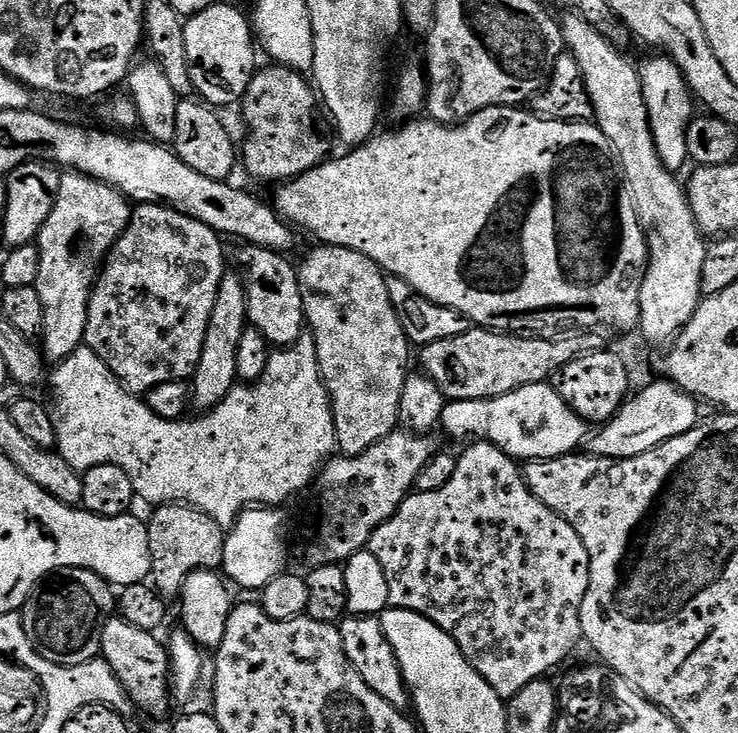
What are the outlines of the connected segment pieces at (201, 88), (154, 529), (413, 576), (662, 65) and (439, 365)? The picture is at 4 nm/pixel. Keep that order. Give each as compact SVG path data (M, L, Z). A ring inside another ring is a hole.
M214 2L206 10L187 17L184 29L193 89L197 93L201 92L199 95L212 106L243 101L257 67L254 28L249 17L247 20L238 9L228 4Z
M185 503L162 504L155 509L153 520L147 525L152 555L150 580L161 596L179 597L184 591L184 583L186 578L190 578L190 574L207 568L216 570L223 565L225 529L205 512L199 512Z
M472 442L465 448L468 449L458 456L453 477L441 489L429 492L416 490L409 494L400 504L400 509L385 524L378 526L378 530L374 530L367 551L372 552L385 572L386 582L389 583L389 605L422 614L430 618L430 622L446 630L446 634L450 634L450 638L458 642L470 666L474 666L474 670L482 674L482 678L500 695L501 700L507 702L513 700L522 690L526 690L530 682L547 677L549 675L547 672L551 668L558 667L575 650L576 643L581 643L580 611L582 598L586 598L586 590L590 586L590 558L574 526L570 526L570 522L554 514L550 506L538 502L538 498L524 480L521 465L517 461L505 454L498 446L487 442Z
M656 54L653 60L648 60L643 65L639 65L640 81L644 87L644 105L648 111L648 121L650 122L650 130L654 134L654 142L658 150L658 158L668 168L669 172L679 173L679 168L683 164L689 163L688 159L688 127L694 119L694 111L692 112L692 104L694 108L694 97L688 91L688 84L684 80L683 74L678 70L678 66L672 60L663 54Z
M472 326L454 338L442 338L442 342L423 345L420 364L424 368L421 369L423 375L430 377L449 401L492 400L522 386L551 381L562 366L587 352L605 351L606 344L599 331L579 331L573 336L560 334L549 338L493 332L490 328Z

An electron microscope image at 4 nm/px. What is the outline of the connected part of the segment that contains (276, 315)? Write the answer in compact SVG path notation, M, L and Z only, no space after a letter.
M244 246L241 249L239 267L244 278L249 325L257 328L268 339L269 345L277 349L293 347L306 332L297 265L292 265L285 253L272 248Z

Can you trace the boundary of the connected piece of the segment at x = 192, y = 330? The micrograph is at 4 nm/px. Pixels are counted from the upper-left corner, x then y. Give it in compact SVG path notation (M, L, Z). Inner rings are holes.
M136 204L133 207L132 217L126 230L116 239L116 245L109 252L103 268L97 275L96 284L92 288L83 343L83 347L92 350L110 368L114 377L125 387L126 391L146 394L154 386L162 386L162 382L187 381L196 375L196 367L202 358L202 346L206 342L206 330L210 326L210 314L214 314L214 302L218 298L218 286L226 271L224 248L220 245L220 240L222 241L221 233L186 214L167 208L165 204Z

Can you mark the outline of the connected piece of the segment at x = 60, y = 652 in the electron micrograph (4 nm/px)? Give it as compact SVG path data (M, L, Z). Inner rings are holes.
M61 568L59 572L40 581L40 587L33 592L22 609L22 619L26 634L32 639L32 645L38 650L38 654L42 654L44 660L73 668L101 655L100 636L104 633L104 624L113 619L117 608L118 596L113 585L103 580L96 572L85 568Z

